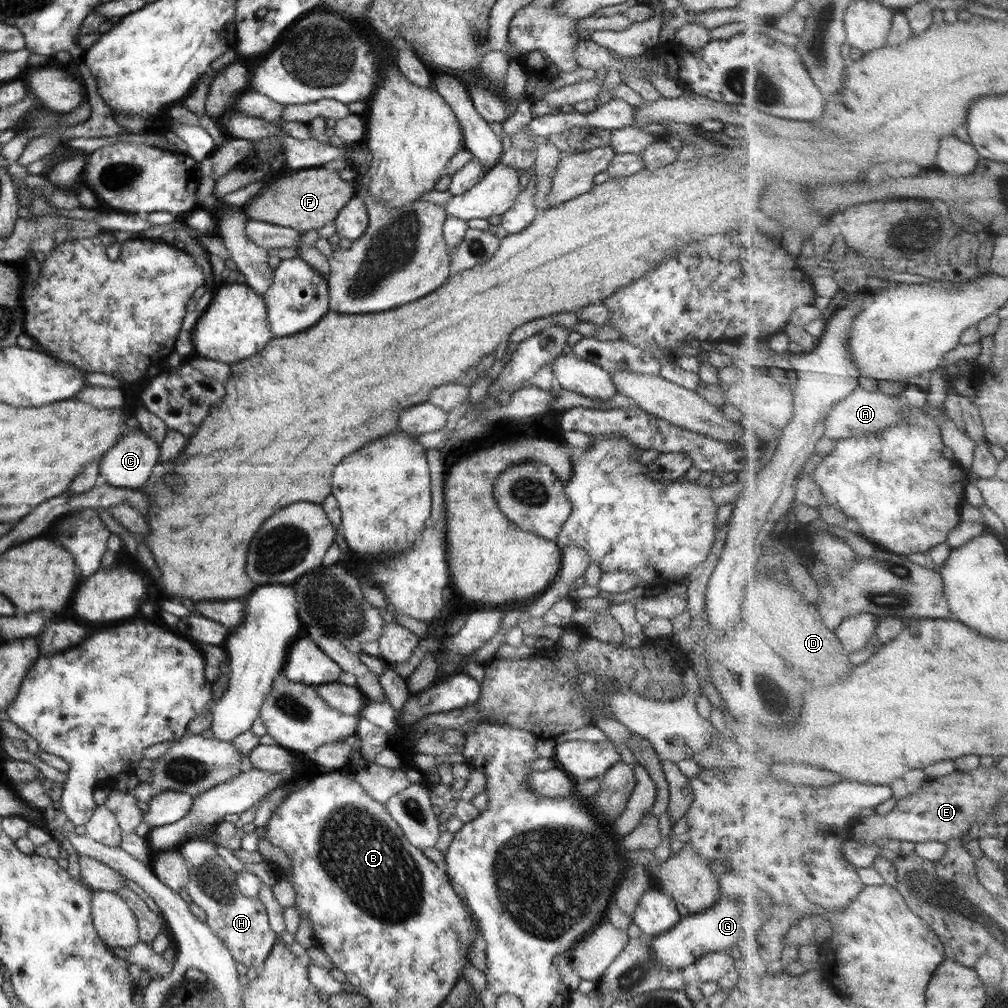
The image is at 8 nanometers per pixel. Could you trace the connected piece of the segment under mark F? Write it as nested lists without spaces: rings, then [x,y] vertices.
[[[324,167],[300,169],[273,176],[256,196],[243,206],[250,219],[306,233],[333,222],[341,208],[355,196],[355,181],[344,180]]]

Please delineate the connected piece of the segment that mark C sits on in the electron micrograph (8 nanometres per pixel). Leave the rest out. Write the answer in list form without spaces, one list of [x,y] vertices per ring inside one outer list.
[[[142,430],[126,431],[99,462],[101,482],[115,487],[143,489],[154,466],[160,464],[160,447]]]

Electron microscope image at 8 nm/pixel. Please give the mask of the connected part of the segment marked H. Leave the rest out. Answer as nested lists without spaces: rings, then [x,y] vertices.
[[[192,839],[183,843],[179,848],[190,873],[190,880],[186,884],[188,896],[193,907],[197,907],[203,914],[211,932],[230,951],[230,955],[247,969],[262,968],[264,961],[270,956],[274,944],[280,936],[276,935],[269,924],[268,914],[264,904],[255,898],[242,896],[234,882],[234,870],[217,851],[217,845],[208,839]]]

